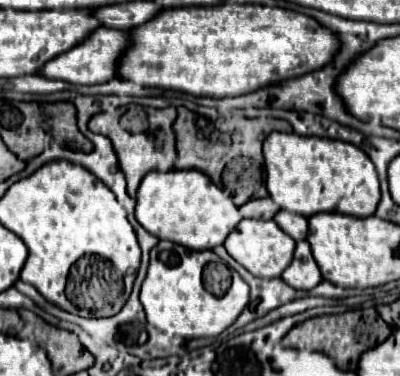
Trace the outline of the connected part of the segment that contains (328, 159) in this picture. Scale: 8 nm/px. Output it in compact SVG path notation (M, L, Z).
M272 132L264 140L266 188L270 198L288 212L310 218L318 212L372 216L380 202L378 174L364 150L354 144L318 136Z

